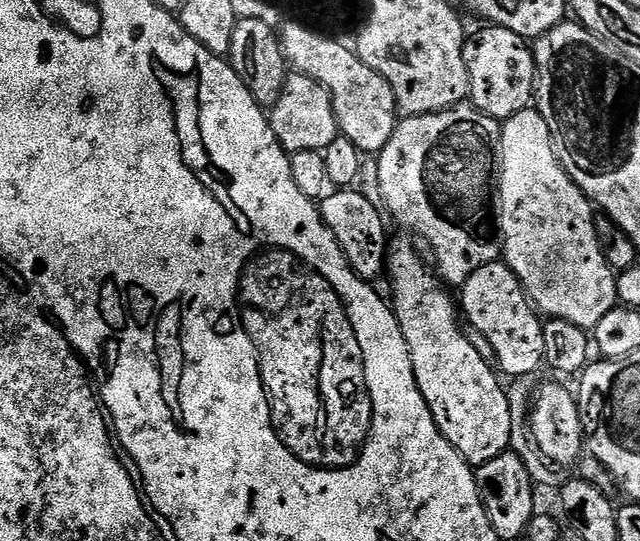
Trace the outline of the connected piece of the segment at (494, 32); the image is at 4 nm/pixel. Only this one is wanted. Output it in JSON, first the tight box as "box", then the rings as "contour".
{"box":[462,26,535,121],"contour":[[[483,26],[483,31],[478,31],[469,36],[462,50],[462,60],[468,69],[468,85],[470,93],[469,102],[493,119],[505,121],[516,113],[527,110],[535,102],[534,97],[534,53],[531,44],[521,39],[512,29]]]}

